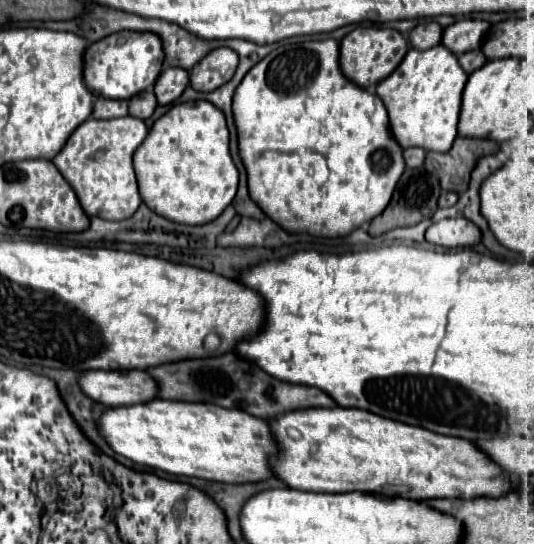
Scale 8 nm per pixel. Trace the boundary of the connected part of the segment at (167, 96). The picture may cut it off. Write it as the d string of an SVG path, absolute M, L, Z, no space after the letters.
M165 68L155 82L155 96L159 104L175 102L189 84L189 74L183 68Z

